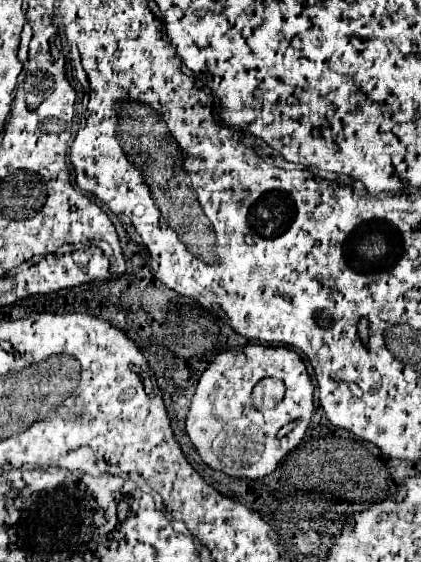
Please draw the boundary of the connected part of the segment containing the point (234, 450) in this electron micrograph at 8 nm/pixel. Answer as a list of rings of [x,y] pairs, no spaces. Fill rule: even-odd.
[[[247,345],[247,347],[235,347],[215,357],[215,361],[207,367],[207,371],[201,375],[199,385],[195,389],[187,419],[185,419],[185,433],[189,435],[191,443],[195,445],[199,457],[205,465],[209,465],[215,471],[223,471],[229,477],[245,477],[245,479],[261,479],[275,471],[277,463],[299,445],[303,439],[309,421],[313,415],[313,383],[305,369],[305,363],[301,357],[287,349],[273,349],[273,353],[259,357],[259,345]],[[269,359],[269,367],[261,367],[261,361]],[[265,371],[273,377],[279,377],[285,383],[285,397],[283,401],[271,411],[271,419],[263,419],[261,413],[251,403],[251,391],[259,381],[259,373]]]

